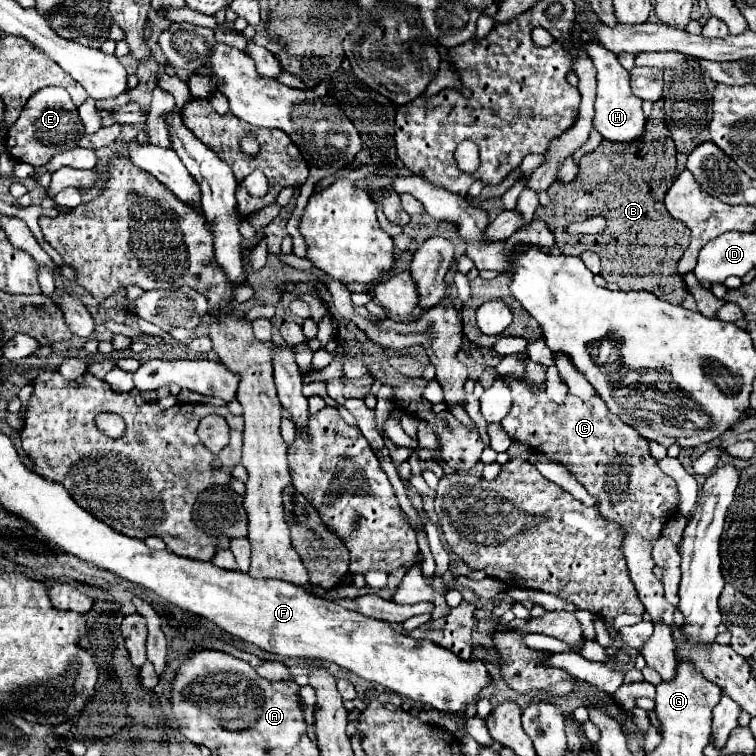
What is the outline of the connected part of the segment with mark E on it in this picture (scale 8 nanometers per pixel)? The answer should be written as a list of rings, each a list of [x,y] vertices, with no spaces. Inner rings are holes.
[[[56,87],[40,89],[40,93],[34,93],[26,101],[16,125],[12,125],[12,129],[8,129],[6,149],[14,161],[22,161],[32,167],[40,167],[52,155],[74,149],[76,141],[82,135],[84,135],[84,125],[80,121],[78,109],[74,109],[72,99],[68,97],[68,91],[56,89]]]

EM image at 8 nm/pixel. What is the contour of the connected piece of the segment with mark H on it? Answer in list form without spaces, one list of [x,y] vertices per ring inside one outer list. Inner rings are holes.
[[[586,43],[586,51],[598,71],[596,75],[596,115],[594,129],[602,133],[606,141],[636,141],[644,131],[646,119],[642,113],[642,99],[632,95],[630,91],[630,73],[618,63],[616,55],[596,43]]]

